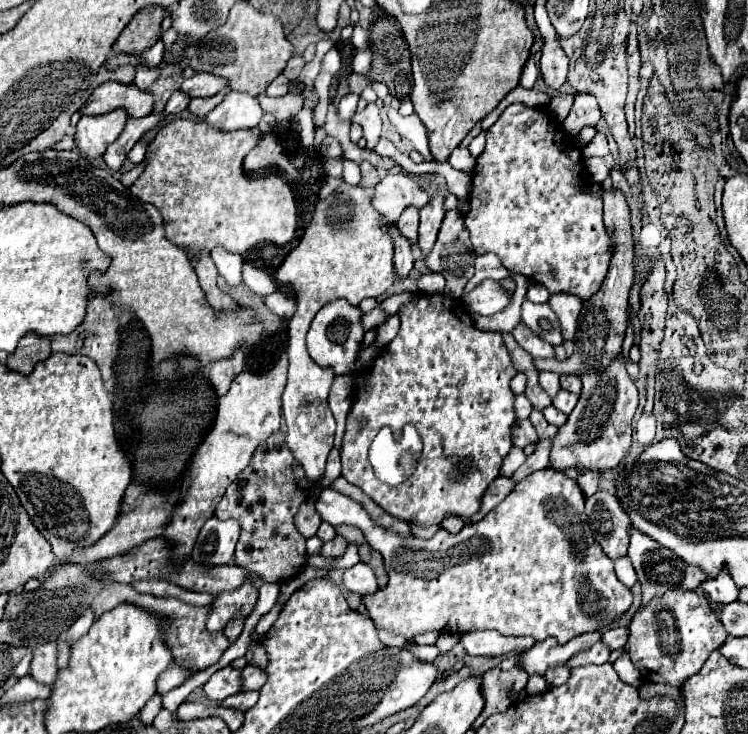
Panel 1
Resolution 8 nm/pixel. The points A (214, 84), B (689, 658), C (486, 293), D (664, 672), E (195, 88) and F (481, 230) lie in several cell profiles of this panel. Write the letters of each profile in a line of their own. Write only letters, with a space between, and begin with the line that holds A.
A E
B D
C
F

